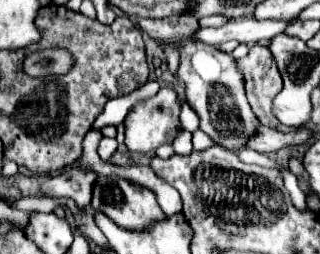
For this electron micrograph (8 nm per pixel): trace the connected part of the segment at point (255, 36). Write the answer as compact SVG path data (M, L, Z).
M238 18L238 20L228 20L220 28L198 28L194 32L194 40L202 40L204 44L222 44L228 40L238 40L238 42L258 42L258 40L270 40L276 34L282 34L284 28L290 22L274 22L274 20L254 20L254 18Z

